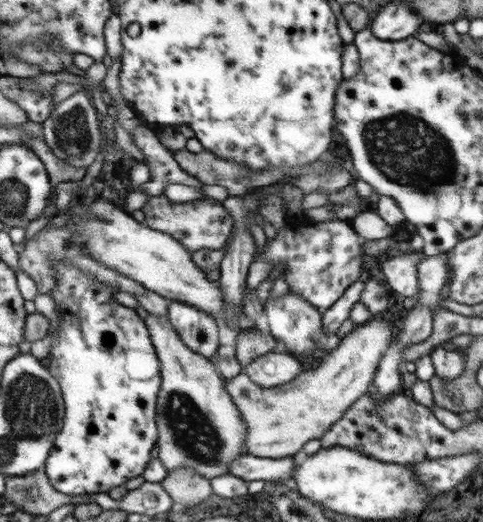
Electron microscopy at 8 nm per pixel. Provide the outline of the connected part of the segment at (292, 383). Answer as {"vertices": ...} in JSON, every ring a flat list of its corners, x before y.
{"vertices":[[382,315,362,323,342,339,338,349,323,355,317,368,302,371,278,387,262,388,243,371,235,378,228,378,232,399,248,426,245,454,259,458,294,457,305,442,320,439,331,426,342,421,347,410,374,384,379,356,383,358,393,345,393,328,395,322]]}

